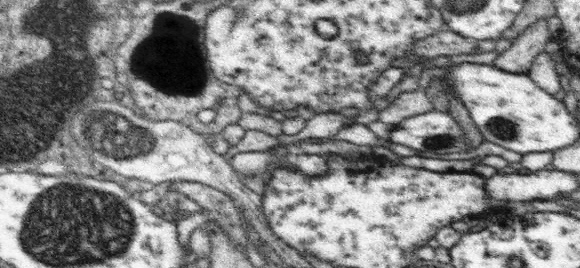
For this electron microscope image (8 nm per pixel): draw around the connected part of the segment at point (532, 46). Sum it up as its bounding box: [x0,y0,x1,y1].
[492,19,550,73]

